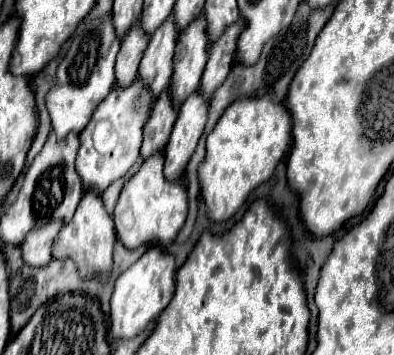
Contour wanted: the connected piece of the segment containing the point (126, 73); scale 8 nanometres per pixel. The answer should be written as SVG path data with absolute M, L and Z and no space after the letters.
M136 23L128 35L122 39L122 47L116 59L116 83L118 87L128 87L138 77L138 65L148 47L148 37Z

